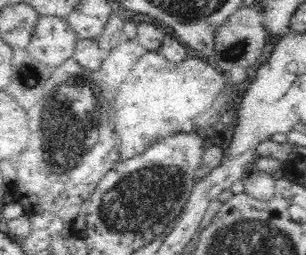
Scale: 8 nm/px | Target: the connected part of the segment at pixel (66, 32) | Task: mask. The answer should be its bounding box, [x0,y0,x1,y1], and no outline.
[26,16,77,69]

